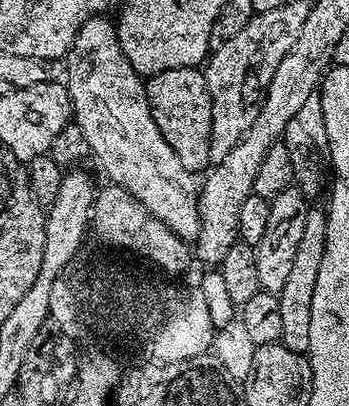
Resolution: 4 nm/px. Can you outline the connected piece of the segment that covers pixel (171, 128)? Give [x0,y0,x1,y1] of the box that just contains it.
[145,67,211,175]

